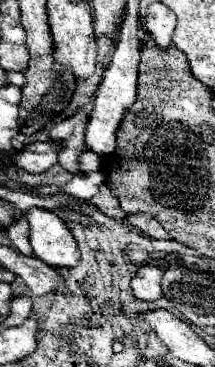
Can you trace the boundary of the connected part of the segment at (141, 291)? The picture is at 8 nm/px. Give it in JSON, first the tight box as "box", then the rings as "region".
{"box":[131,266,163,300],"region":[[[141,266],[131,280],[135,298],[139,298],[139,300],[159,300],[161,298],[161,284],[159,284],[161,276],[163,276],[163,268]]]}

